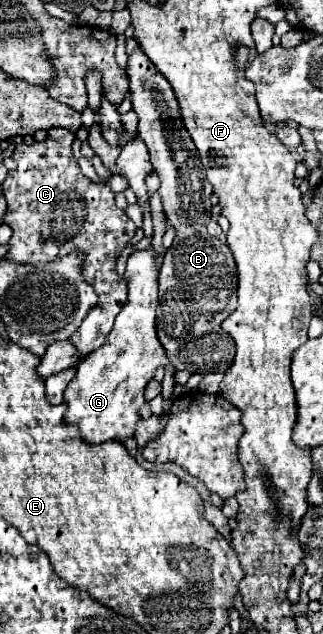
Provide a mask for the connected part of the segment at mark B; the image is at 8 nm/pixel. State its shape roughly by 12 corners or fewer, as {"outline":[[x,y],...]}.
{"outline":[[136,47],[130,99],[174,245],[156,333],[176,371],[224,373],[238,273],[206,231],[212,185],[164,75]]}

